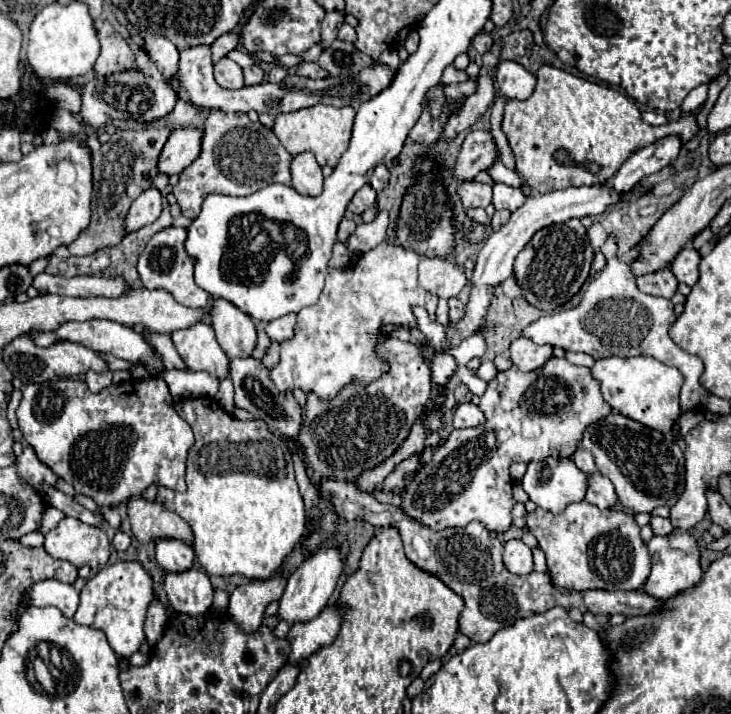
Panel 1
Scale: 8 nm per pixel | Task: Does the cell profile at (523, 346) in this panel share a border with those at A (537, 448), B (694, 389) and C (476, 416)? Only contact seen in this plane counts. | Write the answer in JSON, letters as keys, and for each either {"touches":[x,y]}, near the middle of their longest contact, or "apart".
{"A":{"touches":[535,368]},"B":{"touches":[536,343]},"C":"apart"}

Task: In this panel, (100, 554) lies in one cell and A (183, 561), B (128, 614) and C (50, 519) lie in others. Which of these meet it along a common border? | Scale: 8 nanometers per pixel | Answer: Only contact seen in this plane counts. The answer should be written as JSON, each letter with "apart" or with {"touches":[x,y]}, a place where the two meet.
{"A":"apart","B":{"touches":[102,567]},"C":{"touches":[56,525]}}

